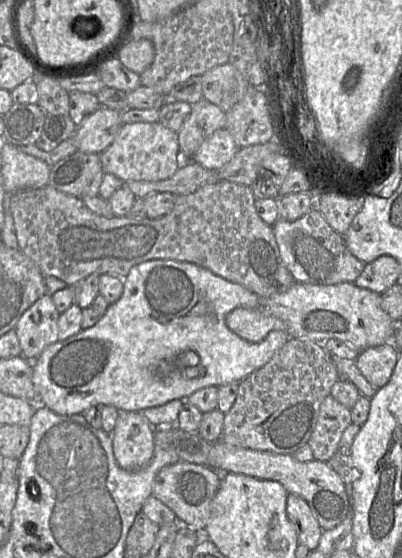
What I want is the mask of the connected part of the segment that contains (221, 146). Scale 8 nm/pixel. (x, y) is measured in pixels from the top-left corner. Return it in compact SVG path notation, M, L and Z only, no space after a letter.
M221 128L201 144L193 156L193 161L209 170L219 170L233 158L238 150L230 132Z

